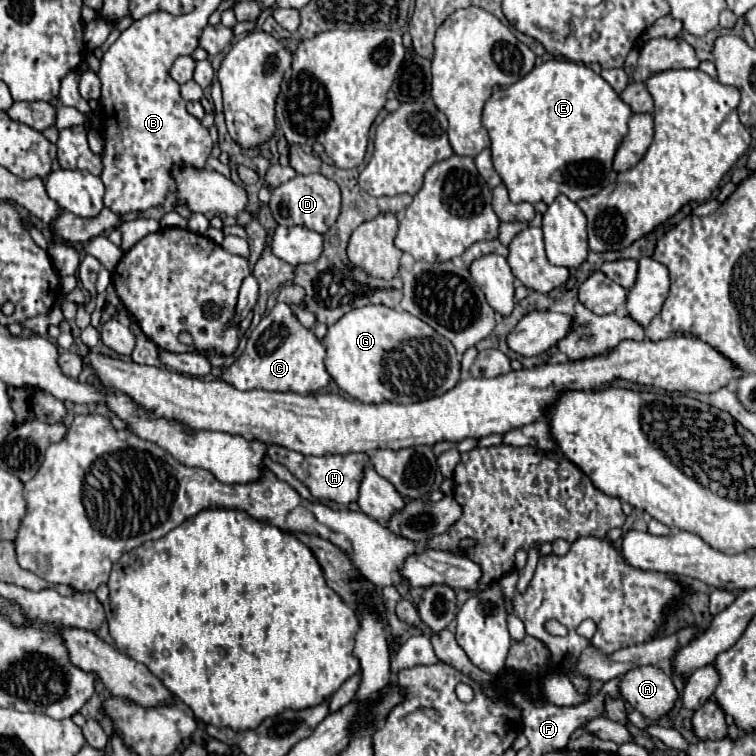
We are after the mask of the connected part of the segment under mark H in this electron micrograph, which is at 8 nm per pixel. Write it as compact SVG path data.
M268 446L268 456L286 466L308 490L312 496L320 500L332 500L340 506L348 506L358 498L358 486L362 480L364 466L368 464L366 454L332 454L332 456L304 456L300 452L282 448L282 446Z

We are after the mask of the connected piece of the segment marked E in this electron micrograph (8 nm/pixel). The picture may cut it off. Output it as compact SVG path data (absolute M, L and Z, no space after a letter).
M548 60L534 66L532 72L512 86L494 88L482 112L482 124L492 140L494 170L508 188L510 200L552 204L558 194L566 194L572 202L578 202L580 198L598 194L606 186L612 176L614 152L628 132L630 116L632 110L600 74L570 60Z

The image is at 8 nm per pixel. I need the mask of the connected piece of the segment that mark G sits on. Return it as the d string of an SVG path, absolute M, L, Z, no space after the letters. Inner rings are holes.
M384 304L350 310L328 326L322 344L326 348L324 364L330 378L340 390L366 404L380 404L384 400L412 404L428 400L448 392L460 380L460 360L452 342L420 318Z

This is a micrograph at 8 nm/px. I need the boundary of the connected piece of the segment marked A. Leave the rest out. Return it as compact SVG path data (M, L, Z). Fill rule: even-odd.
M636 666L620 676L620 694L642 716L658 720L674 706L678 692L658 666Z

